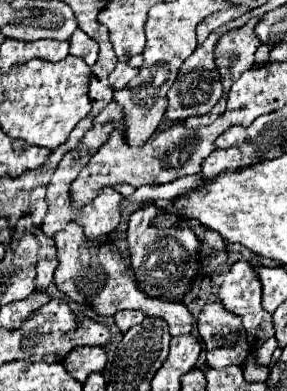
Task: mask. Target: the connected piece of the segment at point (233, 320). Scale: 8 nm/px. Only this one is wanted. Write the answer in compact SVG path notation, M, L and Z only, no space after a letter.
M213 302L213 304L205 304L199 318L197 318L197 328L199 334L205 342L205 350L207 350L207 364L211 368L225 368L231 364L241 366L249 354L249 344L247 344L247 332L241 324L241 318L235 316L233 312L225 310L221 302Z

